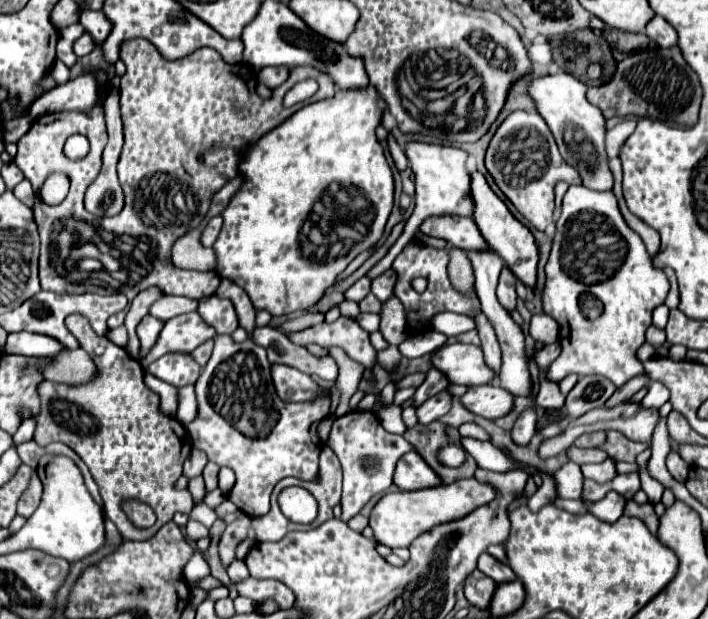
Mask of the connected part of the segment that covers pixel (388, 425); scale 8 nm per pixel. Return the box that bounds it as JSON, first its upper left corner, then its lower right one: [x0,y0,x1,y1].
[378,405,408,435]

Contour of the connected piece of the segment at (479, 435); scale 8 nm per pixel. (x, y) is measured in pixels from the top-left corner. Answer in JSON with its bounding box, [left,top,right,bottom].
[460,423,488,439]

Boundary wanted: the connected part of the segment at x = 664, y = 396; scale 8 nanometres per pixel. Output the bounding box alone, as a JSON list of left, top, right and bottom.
[642,381,668,407]

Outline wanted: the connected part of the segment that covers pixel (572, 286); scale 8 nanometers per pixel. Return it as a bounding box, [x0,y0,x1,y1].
[542,185,670,387]

